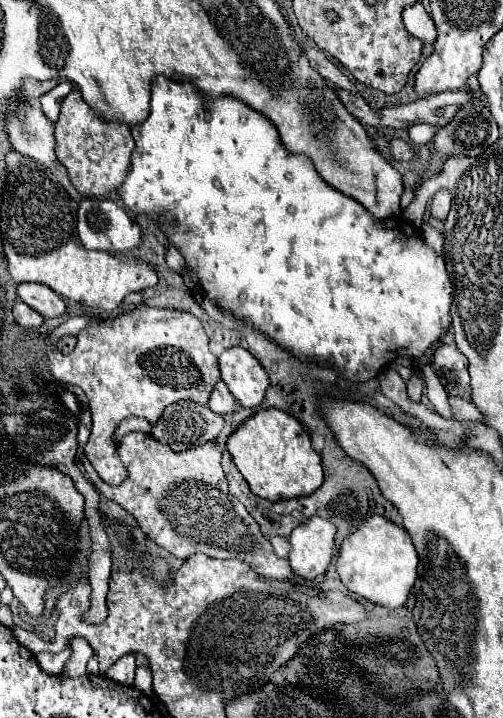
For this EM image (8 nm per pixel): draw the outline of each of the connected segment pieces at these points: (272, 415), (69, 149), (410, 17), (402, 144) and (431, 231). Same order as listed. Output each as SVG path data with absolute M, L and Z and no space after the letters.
M260 409L248 417L226 441L236 467L248 481L254 495L268 501L292 499L298 495L310 495L322 485L322 463L320 455L312 449L310 435L306 429L282 409Z
M72 89L62 101L60 119L56 123L56 155L66 167L70 181L84 197L106 197L114 191L130 167L134 139L126 123L102 121L82 99L80 89Z
M414 3L414 5L406 7L402 19L404 19L406 29L408 29L414 37L418 37L424 45L432 45L432 43L436 41L434 21L432 21L432 17L424 11L422 3Z
M394 137L390 141L390 152L396 160L404 159L405 154L407 155L408 149L408 143L400 138Z
M422 223L422 227L420 227L420 231L422 231L422 237L438 251L438 253L442 253L442 245L444 245L444 235L436 229L436 227L432 227L432 225L428 225L428 223Z

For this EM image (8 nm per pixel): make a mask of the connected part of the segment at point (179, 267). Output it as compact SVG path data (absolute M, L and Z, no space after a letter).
M168 247L166 249L166 263L176 271L176 273L182 273L186 269L186 261L182 259L182 255L174 249L174 247Z

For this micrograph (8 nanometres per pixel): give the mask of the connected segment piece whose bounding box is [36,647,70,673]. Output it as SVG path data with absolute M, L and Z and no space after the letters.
M66 647L62 653L56 653L56 655L46 655L46 653L38 653L38 655L36 655L40 667L42 667L46 673L60 673L68 657L70 657L70 647Z

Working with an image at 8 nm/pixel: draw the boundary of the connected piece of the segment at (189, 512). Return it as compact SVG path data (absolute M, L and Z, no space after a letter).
M136 431L120 439L118 457L128 469L124 483L108 485L84 459L83 465L90 481L102 495L130 511L142 531L172 555L178 559L188 559L192 553L204 553L214 559L238 557L262 577L296 581L288 561L274 555L270 541L260 533L254 517L228 491L228 479L220 463L220 449L204 445L174 453L170 445L156 441L148 433Z

